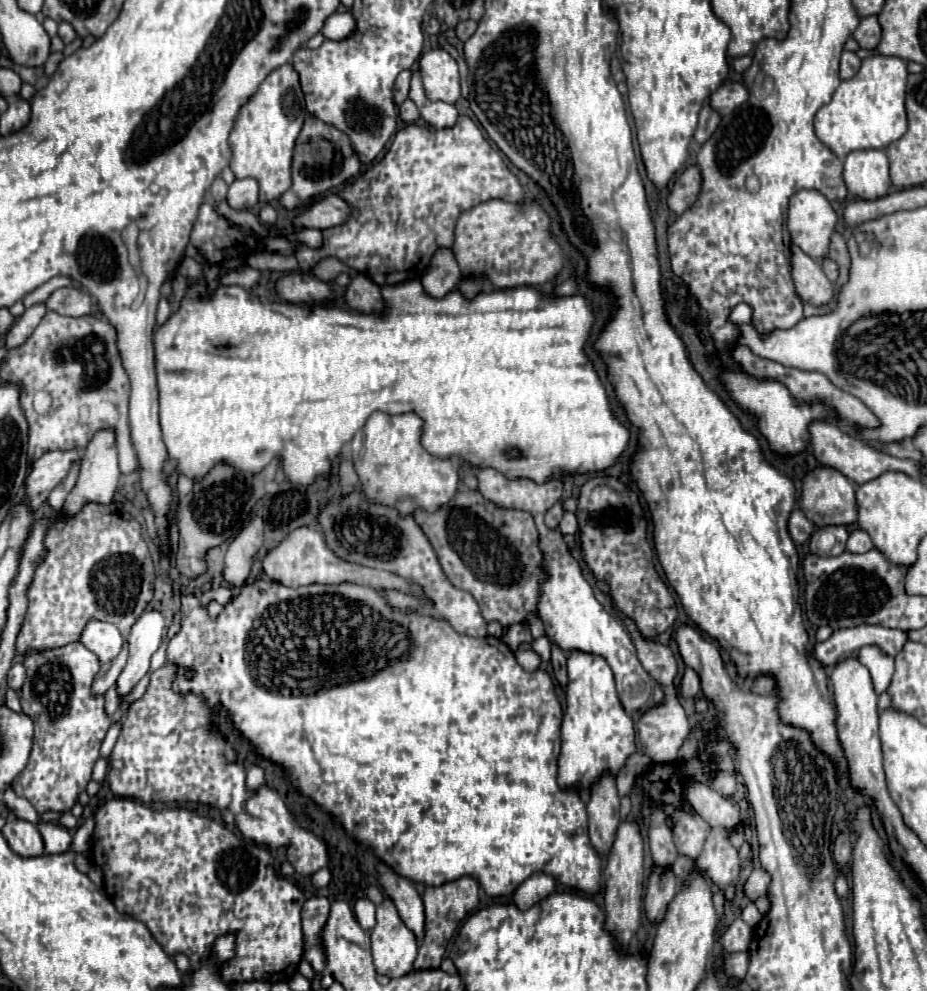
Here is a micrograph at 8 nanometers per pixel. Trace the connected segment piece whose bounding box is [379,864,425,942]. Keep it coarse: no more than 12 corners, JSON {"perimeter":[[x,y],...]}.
{"perimeter":[[383,864],[379,884],[421,942],[425,914],[413,884]]}

